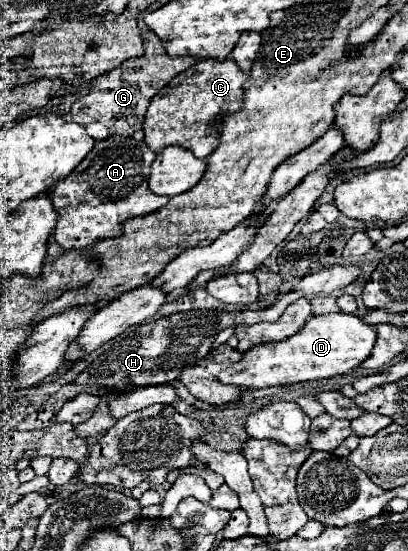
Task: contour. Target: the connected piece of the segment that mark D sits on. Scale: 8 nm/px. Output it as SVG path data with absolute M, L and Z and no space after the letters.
M347 313L319 315L311 317L301 331L297 331L295 335L291 335L281 343L255 345L253 349L243 353L241 361L233 363L227 369L221 369L215 377L221 383L235 385L241 389L265 389L265 387L291 385L299 381L327 379L343 375L353 367L361 365L369 357L375 341L377 341L375 329L355 315Z

